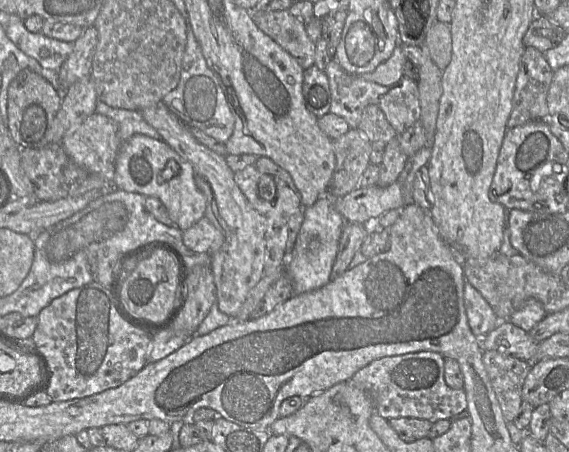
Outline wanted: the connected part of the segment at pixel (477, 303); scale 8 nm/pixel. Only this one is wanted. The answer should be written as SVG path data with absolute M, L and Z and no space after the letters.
M465 280L464 305L468 324L477 338L486 336L501 321L483 296Z

